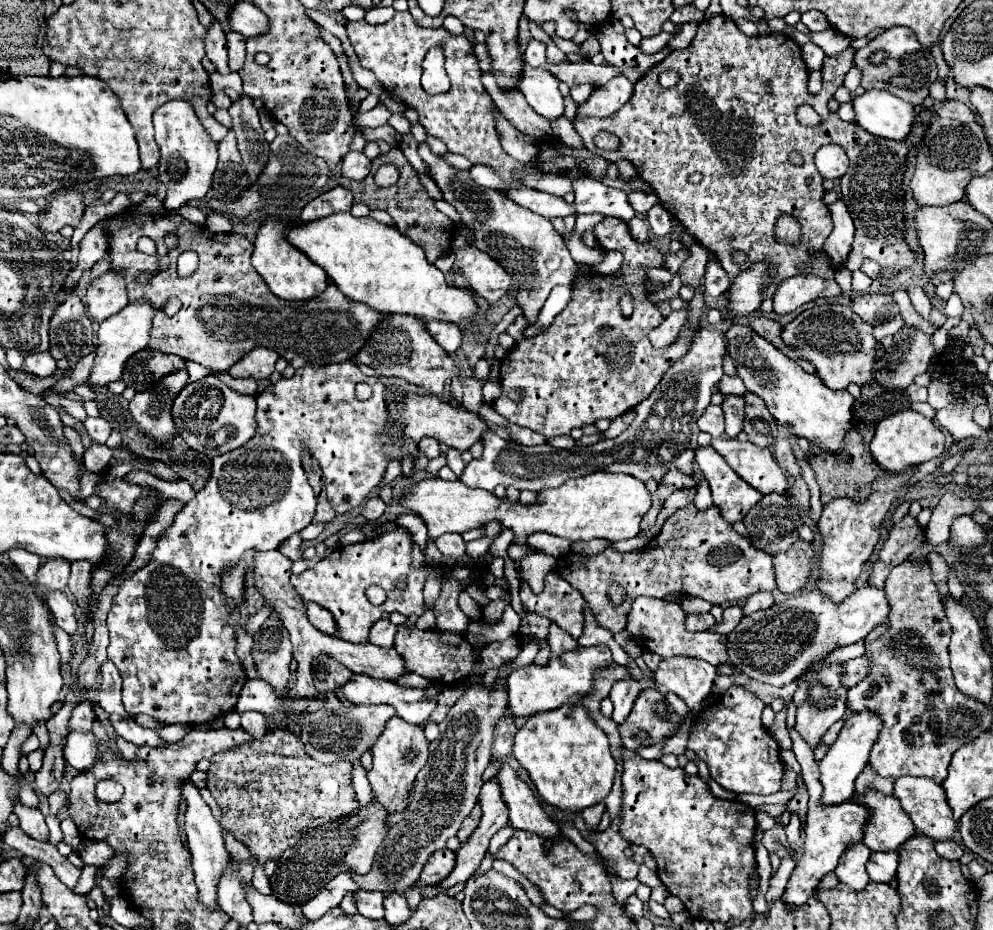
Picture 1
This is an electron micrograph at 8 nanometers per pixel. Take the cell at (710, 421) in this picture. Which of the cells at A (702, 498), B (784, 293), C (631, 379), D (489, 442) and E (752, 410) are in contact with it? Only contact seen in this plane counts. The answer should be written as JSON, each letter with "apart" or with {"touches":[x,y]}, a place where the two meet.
{"A":"apart","B":"apart","C":"apart","D":{"touches":[700,415]},"E":"apart"}

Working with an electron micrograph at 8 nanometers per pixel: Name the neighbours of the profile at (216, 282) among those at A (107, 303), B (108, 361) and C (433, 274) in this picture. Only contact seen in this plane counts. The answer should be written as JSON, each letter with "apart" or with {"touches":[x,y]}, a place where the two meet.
{"A":{"touches":[126,281]},"B":{"touches":[153,317]},"C":{"touches":[356,300]}}

